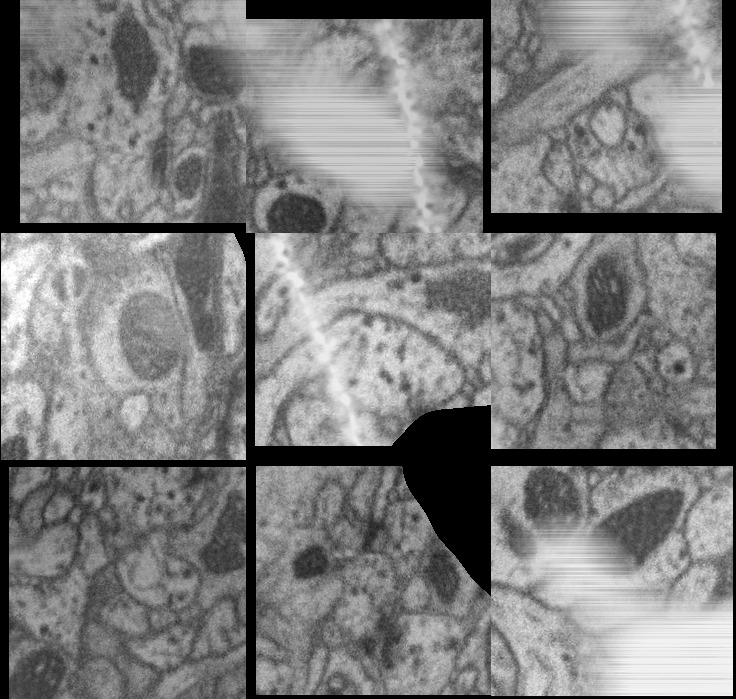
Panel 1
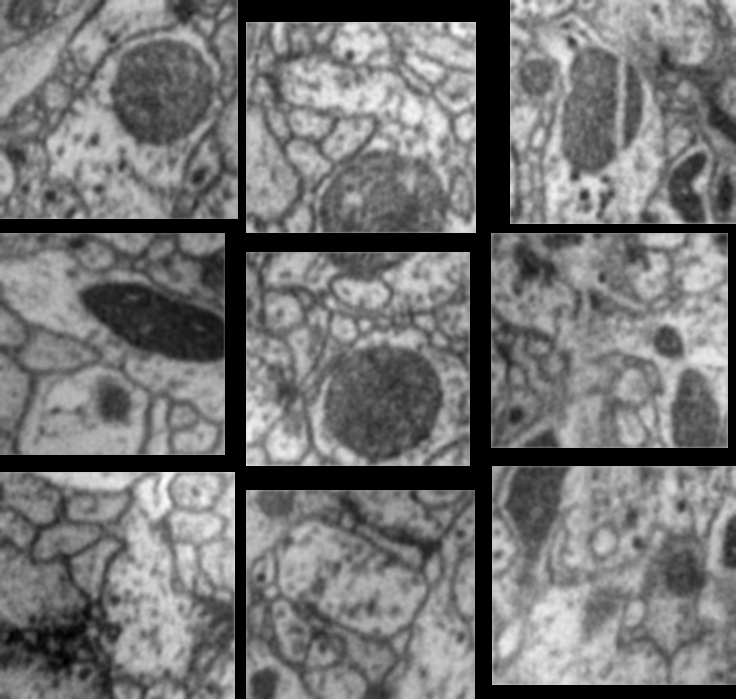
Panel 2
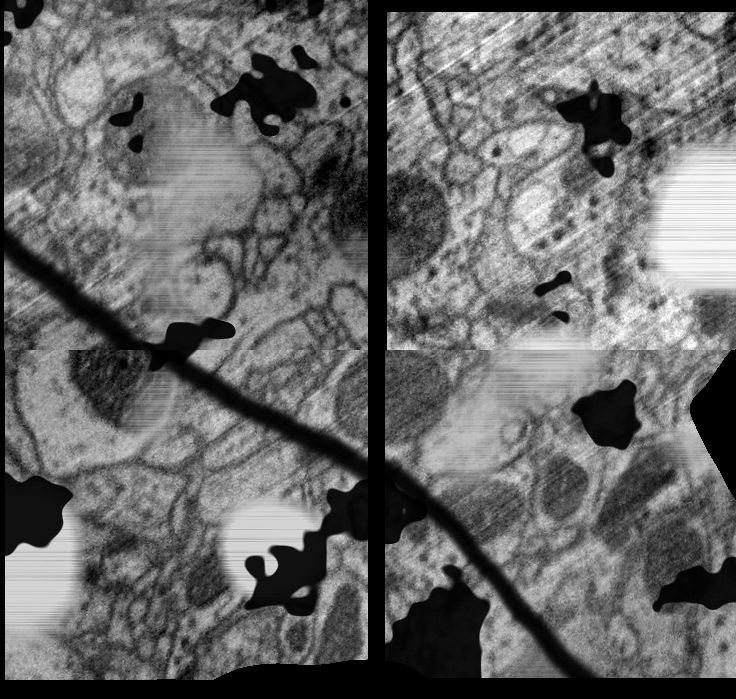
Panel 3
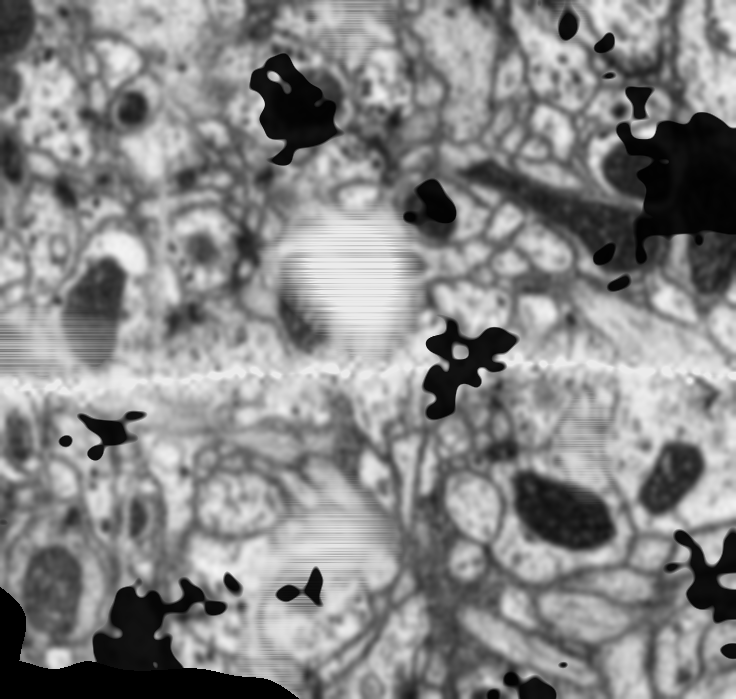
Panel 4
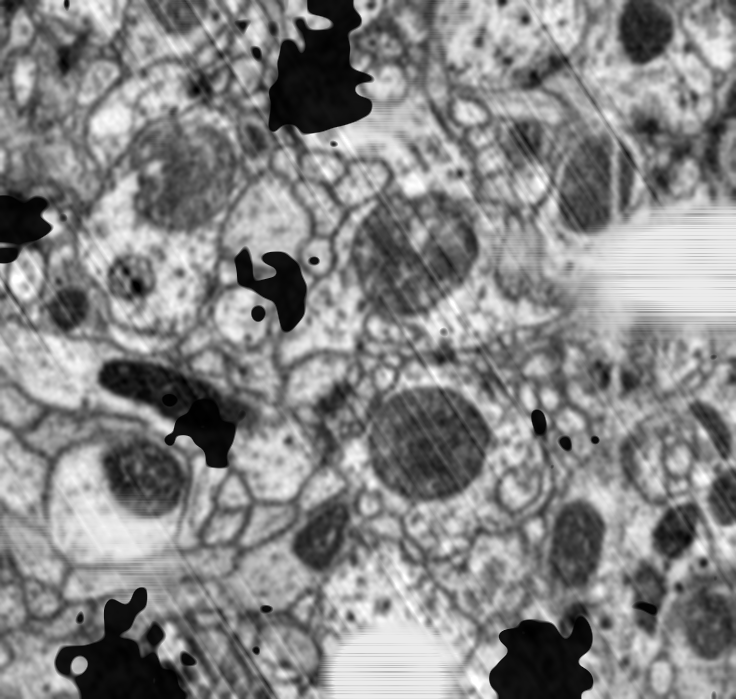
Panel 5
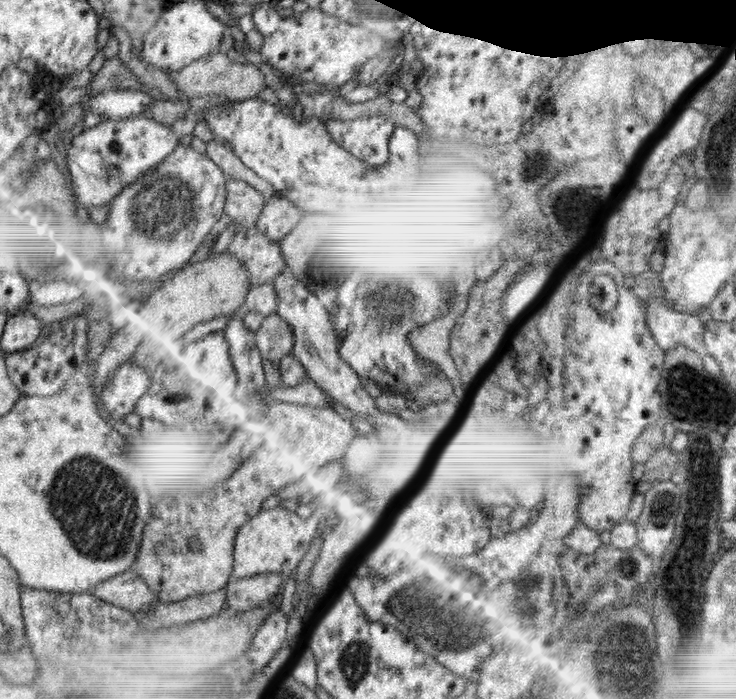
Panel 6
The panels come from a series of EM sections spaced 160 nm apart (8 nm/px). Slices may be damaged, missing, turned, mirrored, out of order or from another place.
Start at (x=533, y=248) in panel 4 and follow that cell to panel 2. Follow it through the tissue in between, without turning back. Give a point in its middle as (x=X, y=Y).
(x=314, y=168)

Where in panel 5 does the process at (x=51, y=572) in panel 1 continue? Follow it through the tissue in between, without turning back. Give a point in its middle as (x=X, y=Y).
(x=385, y=82)

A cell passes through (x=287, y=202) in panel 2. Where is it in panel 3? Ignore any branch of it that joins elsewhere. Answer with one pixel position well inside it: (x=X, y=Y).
(x=222, y=200)

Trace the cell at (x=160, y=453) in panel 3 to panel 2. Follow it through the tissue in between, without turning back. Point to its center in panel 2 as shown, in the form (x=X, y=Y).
(x=199, y=438)

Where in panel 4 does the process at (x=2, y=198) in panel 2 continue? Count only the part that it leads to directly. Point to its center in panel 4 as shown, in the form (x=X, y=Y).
(x=728, y=327)

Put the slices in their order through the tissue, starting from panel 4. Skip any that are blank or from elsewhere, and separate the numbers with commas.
4, 1, 6, 3, 5, 2

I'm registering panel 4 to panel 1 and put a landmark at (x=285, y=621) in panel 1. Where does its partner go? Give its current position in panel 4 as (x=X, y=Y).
(x=172, y=169)

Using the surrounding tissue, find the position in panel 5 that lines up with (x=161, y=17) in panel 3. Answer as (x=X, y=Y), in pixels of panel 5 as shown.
(x=186, y=63)

